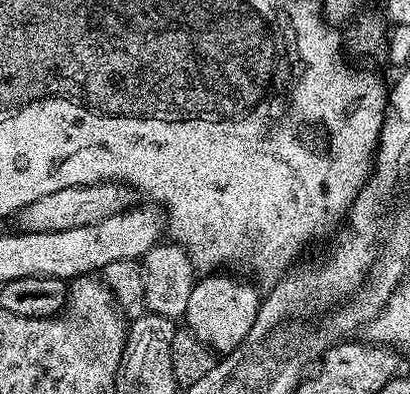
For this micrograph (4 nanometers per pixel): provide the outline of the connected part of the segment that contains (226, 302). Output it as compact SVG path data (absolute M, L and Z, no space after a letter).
M210 273L199 278L188 296L188 309L184 316L185 326L204 345L208 345L215 353L235 351L248 337L248 329L256 322L256 313L260 302L260 291L250 283L237 279L226 273Z

